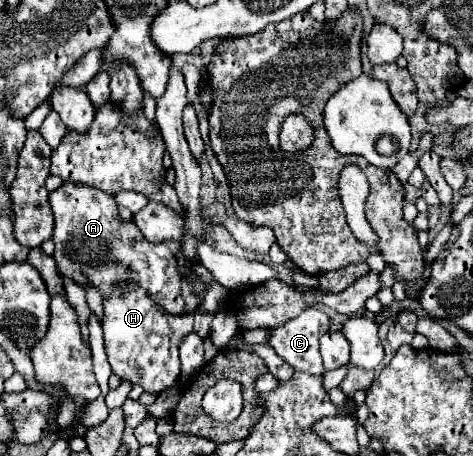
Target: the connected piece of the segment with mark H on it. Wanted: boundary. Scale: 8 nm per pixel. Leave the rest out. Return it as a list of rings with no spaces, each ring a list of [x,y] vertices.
[[[136,280],[114,282],[110,294],[104,298],[102,328],[112,372],[130,384],[142,386],[146,392],[160,394],[174,386],[180,376],[178,344],[188,332],[192,332],[192,326],[194,314],[182,312],[180,316],[172,316],[164,312],[164,308],[160,308]]]

